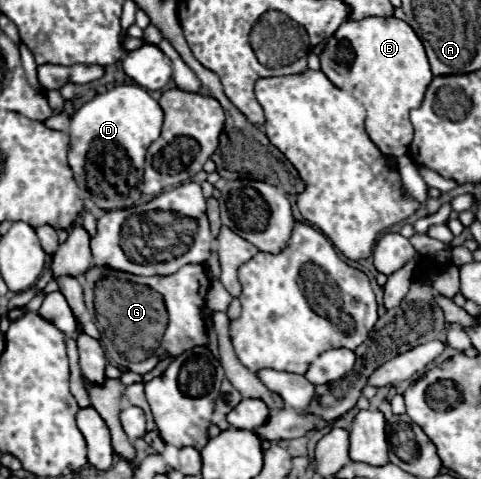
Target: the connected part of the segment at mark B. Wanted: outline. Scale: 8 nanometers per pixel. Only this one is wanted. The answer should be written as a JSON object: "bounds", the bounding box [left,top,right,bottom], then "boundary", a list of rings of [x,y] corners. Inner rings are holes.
{"bounds":[321,17,433,157],"boundary":[[[397,17],[345,21],[321,51],[321,71],[339,89],[349,91],[367,111],[365,129],[385,155],[401,157],[413,139],[409,111],[419,107],[433,73],[415,31]]]}

